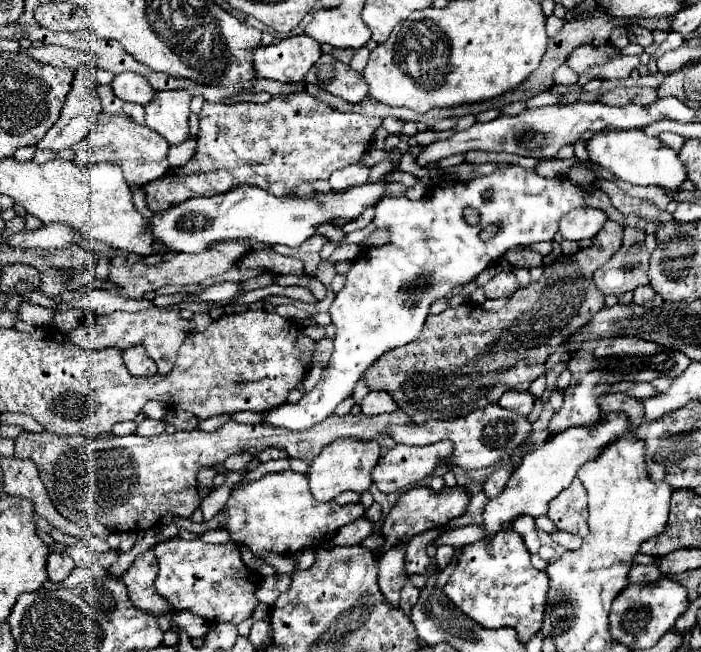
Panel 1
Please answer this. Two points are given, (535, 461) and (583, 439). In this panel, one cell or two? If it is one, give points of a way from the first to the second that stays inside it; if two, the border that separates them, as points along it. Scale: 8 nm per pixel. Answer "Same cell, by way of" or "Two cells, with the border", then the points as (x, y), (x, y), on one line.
Same cell, by way of (561, 450)

